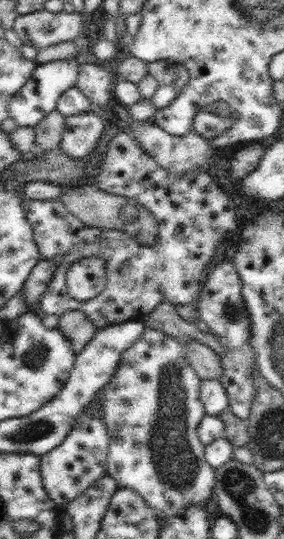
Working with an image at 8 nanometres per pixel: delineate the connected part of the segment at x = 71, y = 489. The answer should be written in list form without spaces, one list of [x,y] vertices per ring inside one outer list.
[[[98,393],[86,405],[82,415],[72,423],[72,429],[68,431],[66,439],[52,451],[40,456],[40,473],[44,488],[61,509],[64,509],[70,500],[76,498],[104,473],[107,473],[110,435],[108,435],[108,429],[102,419],[104,413],[102,413],[100,402],[102,402],[102,397]]]

